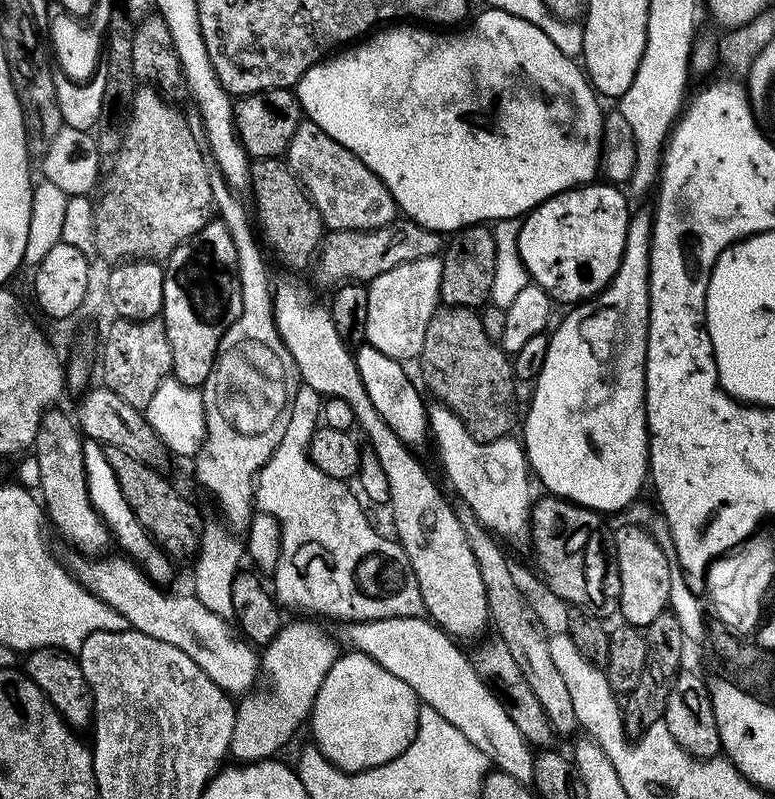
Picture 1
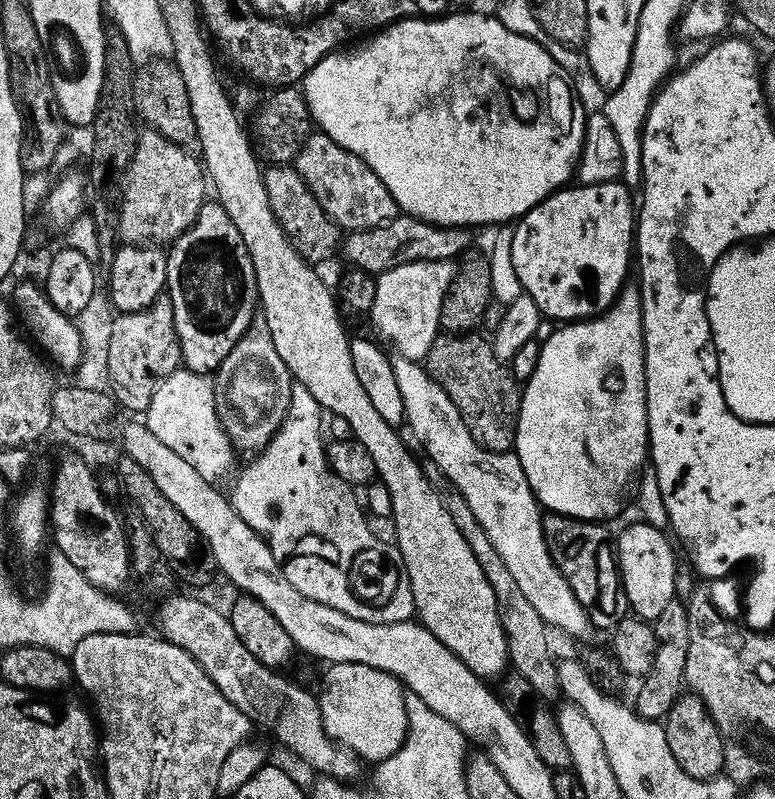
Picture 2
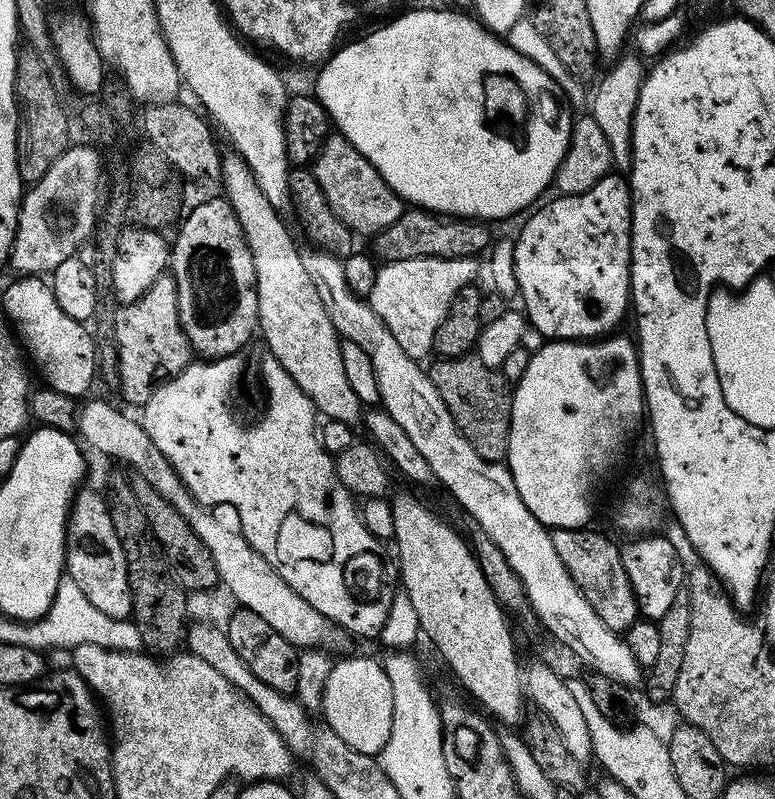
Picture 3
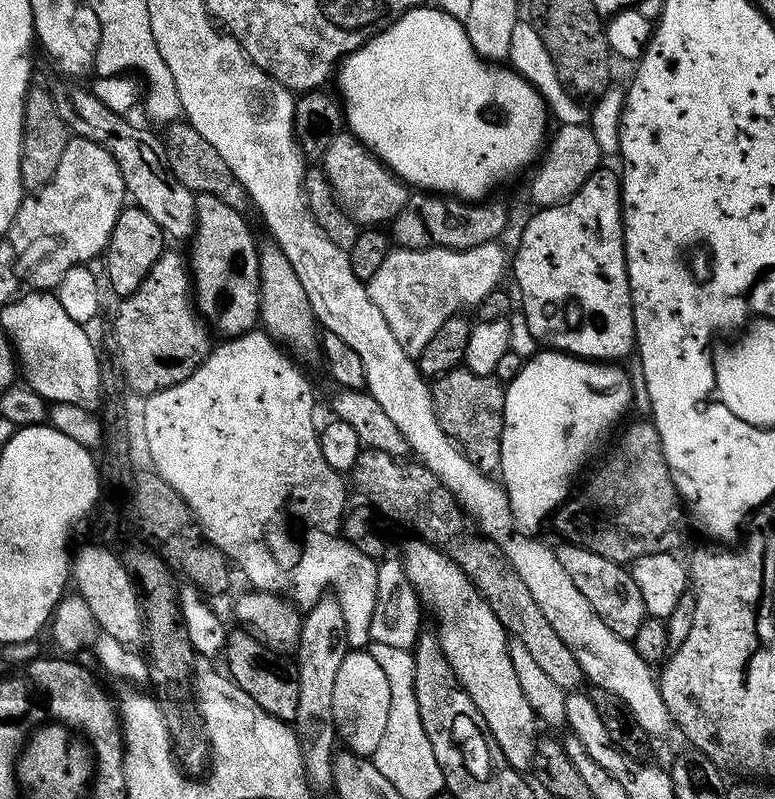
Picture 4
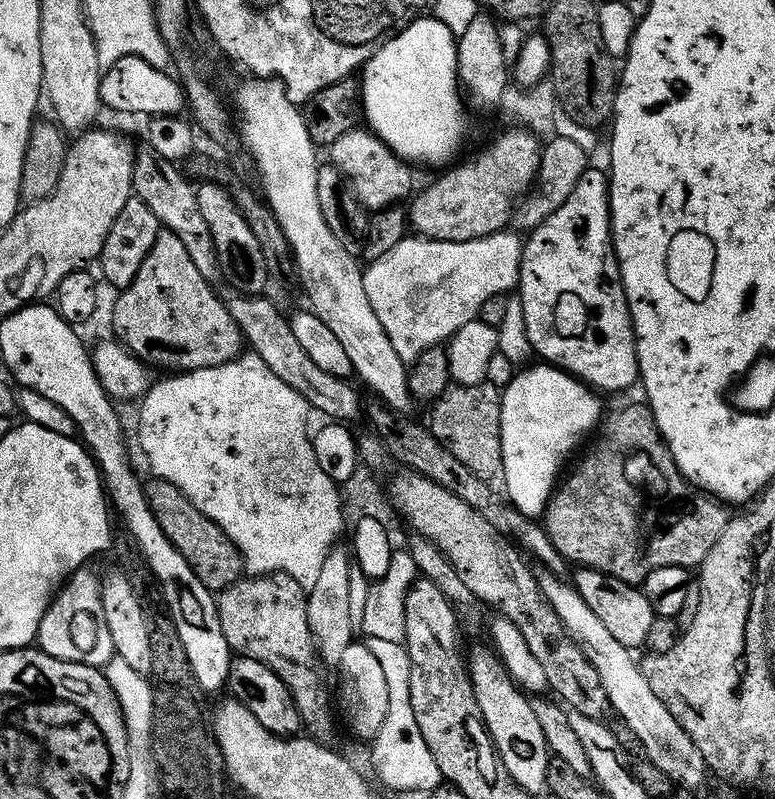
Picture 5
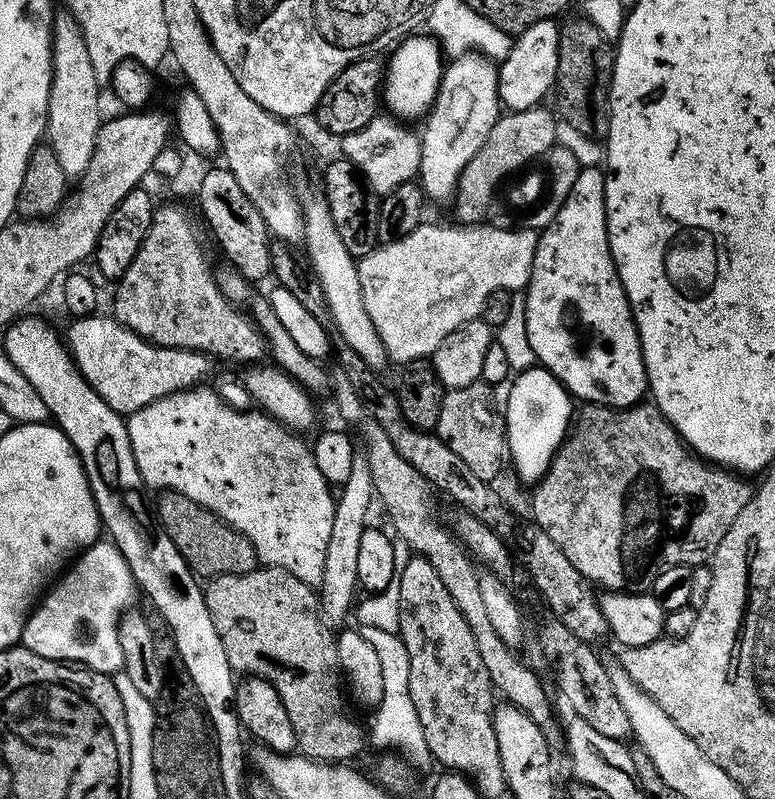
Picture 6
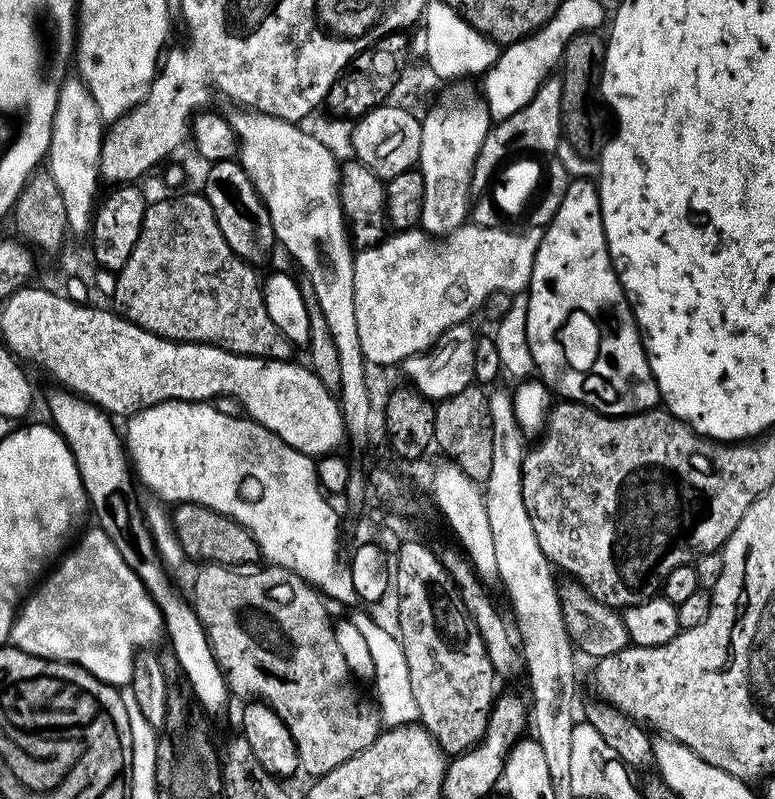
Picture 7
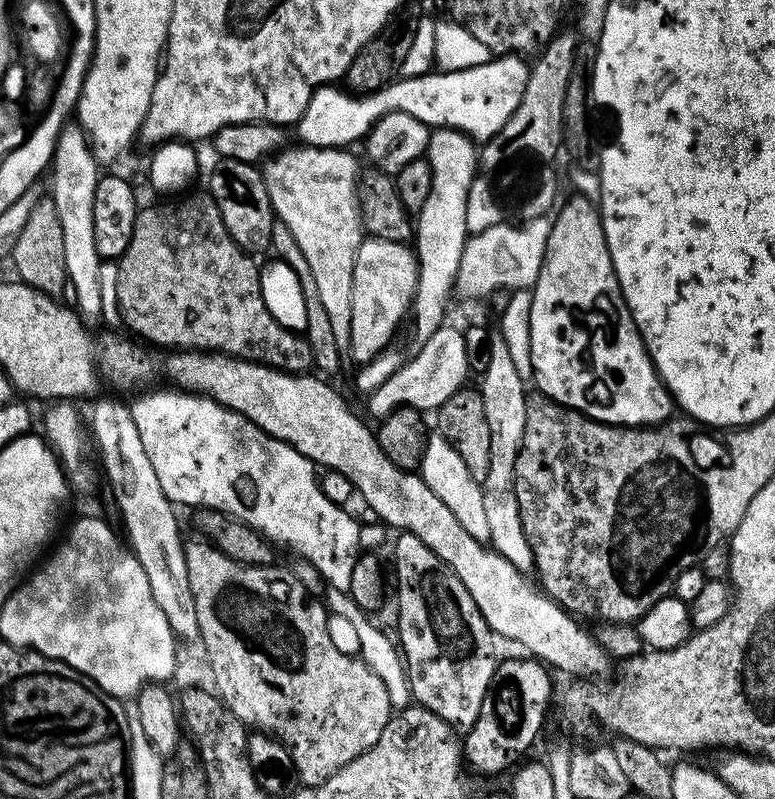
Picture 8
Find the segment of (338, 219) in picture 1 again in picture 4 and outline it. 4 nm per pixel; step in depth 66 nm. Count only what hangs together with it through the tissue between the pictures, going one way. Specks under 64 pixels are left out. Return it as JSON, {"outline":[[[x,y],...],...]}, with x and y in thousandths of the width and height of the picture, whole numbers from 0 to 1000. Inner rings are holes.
{"outline":[[[440,163],[426,176],[426,183],[421,183],[415,209],[439,259],[462,283],[499,282],[526,255],[528,232],[510,220],[462,171],[448,163]]]}

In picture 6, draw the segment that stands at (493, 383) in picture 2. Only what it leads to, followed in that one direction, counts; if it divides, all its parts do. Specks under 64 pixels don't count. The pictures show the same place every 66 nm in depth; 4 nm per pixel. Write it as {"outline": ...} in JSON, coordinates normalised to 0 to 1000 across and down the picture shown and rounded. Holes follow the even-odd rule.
{"outline":[[[621,474],[613,476],[606,483],[577,487],[560,537],[561,546],[575,558],[581,558],[581,563],[586,563],[606,583],[613,597],[631,603],[639,602],[646,594],[645,583],[650,573],[653,578],[650,523],[643,506],[635,502],[635,491],[636,482],[626,481]]]}

